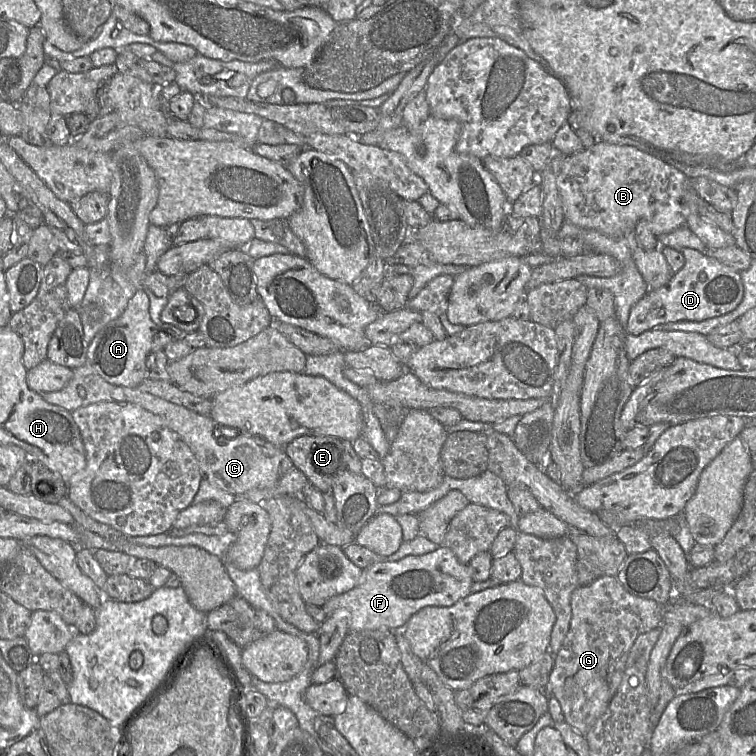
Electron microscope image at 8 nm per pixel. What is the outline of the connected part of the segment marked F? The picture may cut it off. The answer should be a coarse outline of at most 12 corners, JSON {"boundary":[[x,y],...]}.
{"boundary":[[443,545],[381,561],[329,598],[348,632],[401,631],[427,606],[471,594],[469,565]]}

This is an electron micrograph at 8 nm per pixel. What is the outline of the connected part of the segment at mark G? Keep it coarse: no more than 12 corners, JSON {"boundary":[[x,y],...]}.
{"boundary":[[602,576],[571,594],[549,675],[585,736],[664,605]]}

